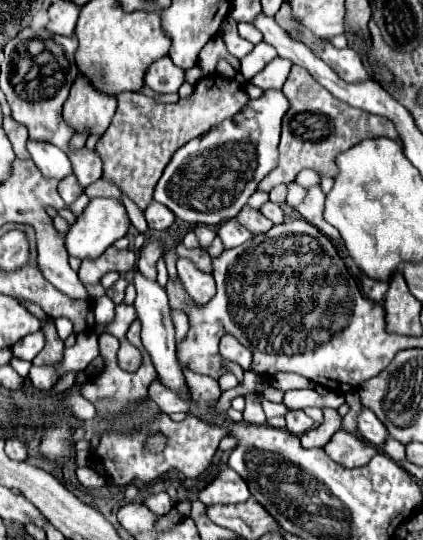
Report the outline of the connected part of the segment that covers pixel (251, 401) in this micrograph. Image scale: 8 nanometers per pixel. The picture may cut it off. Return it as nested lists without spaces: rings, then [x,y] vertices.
[[[248,392],[248,394],[244,394],[244,400],[246,400],[244,420],[246,420],[246,422],[252,422],[252,424],[256,424],[256,426],[266,424],[266,416],[264,416],[264,410],[262,410],[258,392]]]

